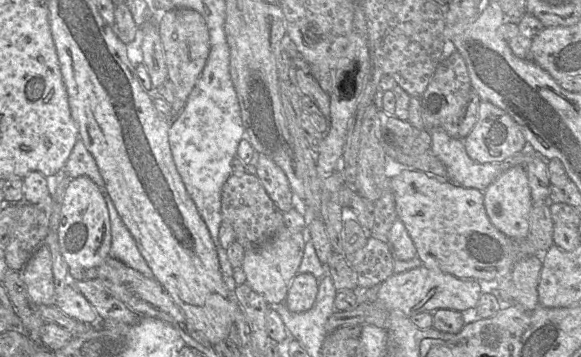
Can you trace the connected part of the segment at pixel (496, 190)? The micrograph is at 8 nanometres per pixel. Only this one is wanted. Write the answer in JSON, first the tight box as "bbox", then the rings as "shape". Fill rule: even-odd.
{"bbox":[484,166,533,243],"shape":[[[513,166],[502,172],[484,191],[484,207],[491,223],[516,243],[529,233],[530,212],[533,207],[525,166]]]}

